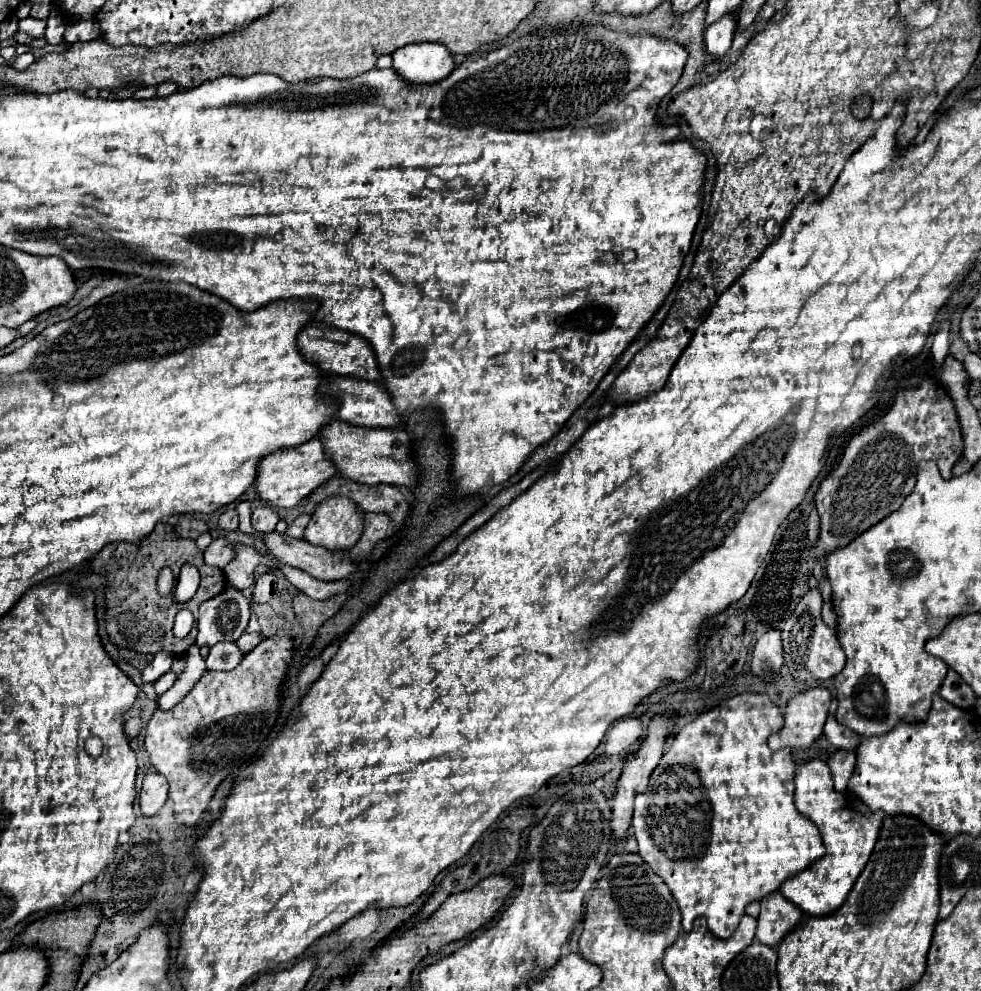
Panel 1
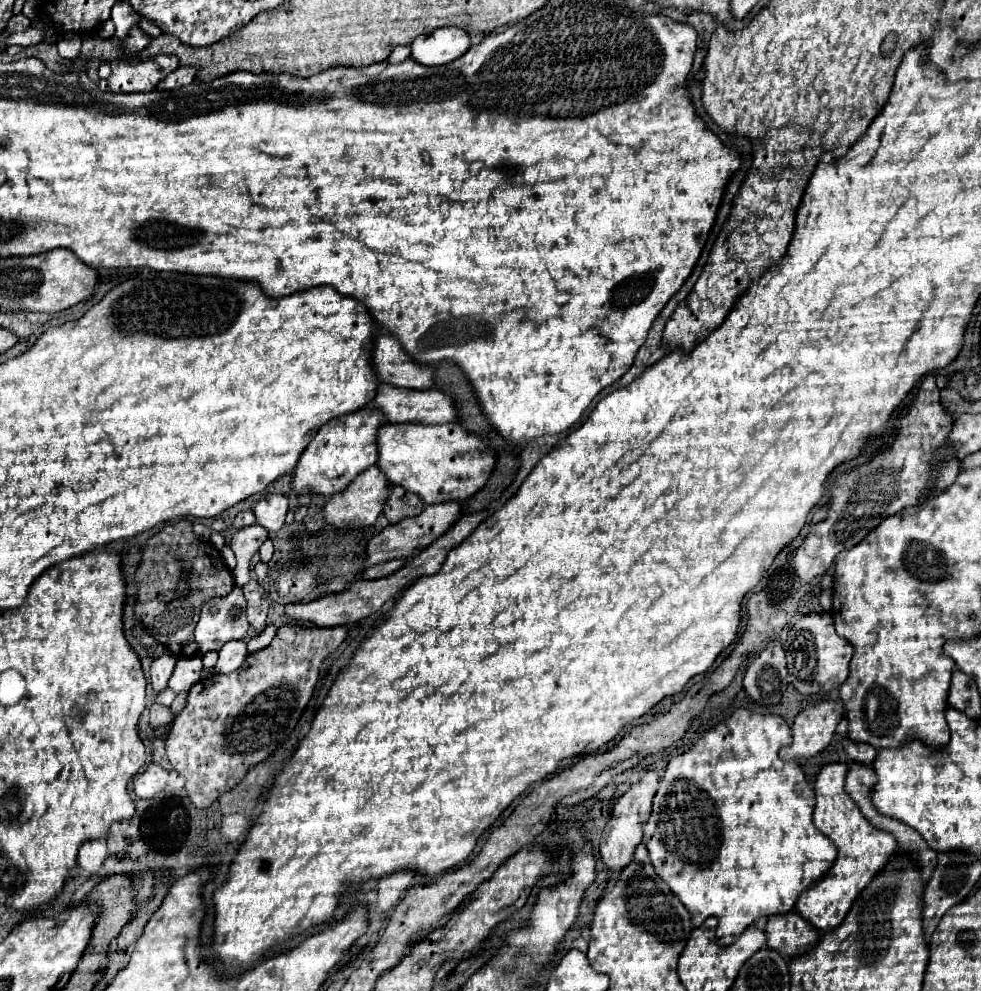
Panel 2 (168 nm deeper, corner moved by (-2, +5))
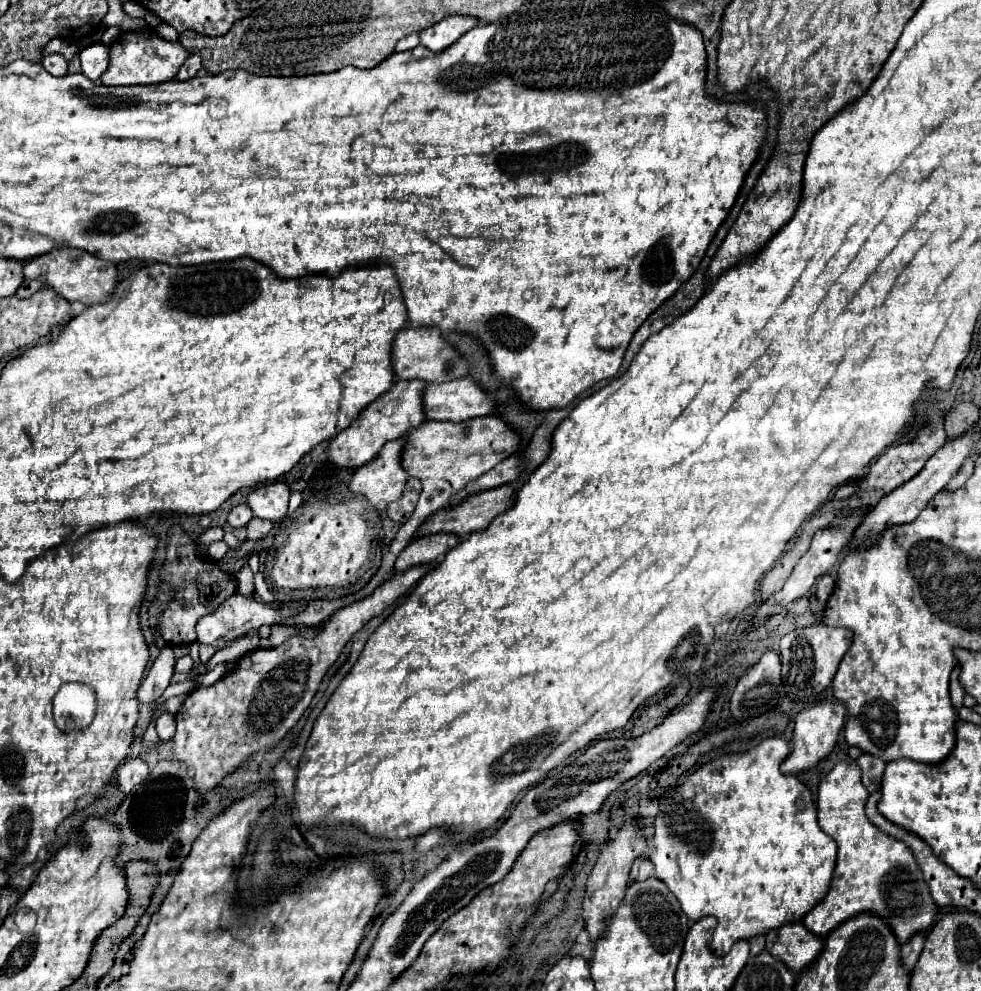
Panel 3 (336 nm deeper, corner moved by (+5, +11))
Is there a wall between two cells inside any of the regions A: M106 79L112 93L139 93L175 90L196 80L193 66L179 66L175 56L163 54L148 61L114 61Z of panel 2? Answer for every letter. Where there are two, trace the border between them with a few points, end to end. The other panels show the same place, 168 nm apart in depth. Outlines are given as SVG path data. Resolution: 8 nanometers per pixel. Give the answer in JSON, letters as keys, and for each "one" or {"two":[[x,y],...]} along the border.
{"A":{"two":[[179,66],[169,72],[155,86],[156,89]]}}

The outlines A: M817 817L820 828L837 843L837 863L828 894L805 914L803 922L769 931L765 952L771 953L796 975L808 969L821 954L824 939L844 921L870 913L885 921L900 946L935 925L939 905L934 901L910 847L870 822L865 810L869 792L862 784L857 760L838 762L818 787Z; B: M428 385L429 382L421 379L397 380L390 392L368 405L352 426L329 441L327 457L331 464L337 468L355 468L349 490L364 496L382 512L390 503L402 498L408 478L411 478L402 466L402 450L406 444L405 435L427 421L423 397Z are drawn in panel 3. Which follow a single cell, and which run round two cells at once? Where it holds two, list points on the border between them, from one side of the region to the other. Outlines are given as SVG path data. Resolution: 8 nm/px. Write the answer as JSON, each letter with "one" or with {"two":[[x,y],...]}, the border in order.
{"A":{"two":[[803,922],[812,932],[823,939]]},"B":{"two":[[404,438],[399,437],[388,440],[370,460],[355,468]]}}

